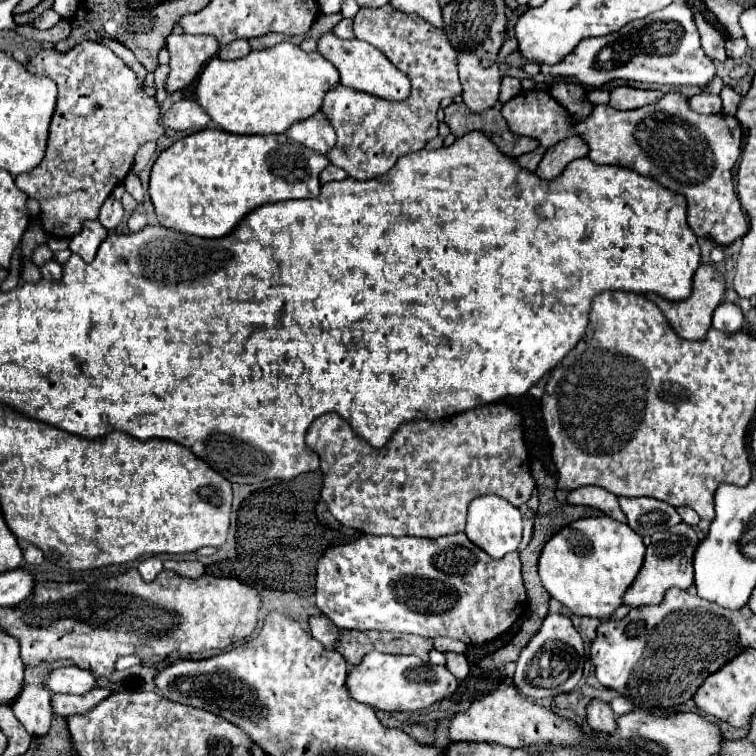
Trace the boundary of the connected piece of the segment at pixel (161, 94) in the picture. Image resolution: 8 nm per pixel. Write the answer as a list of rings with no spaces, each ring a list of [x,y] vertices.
[[[158,65],[154,71],[154,85],[156,85],[156,99],[160,103],[166,97],[166,77],[168,77],[168,65]]]

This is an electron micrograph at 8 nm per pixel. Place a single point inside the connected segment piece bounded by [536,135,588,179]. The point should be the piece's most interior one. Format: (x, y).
(557, 157)

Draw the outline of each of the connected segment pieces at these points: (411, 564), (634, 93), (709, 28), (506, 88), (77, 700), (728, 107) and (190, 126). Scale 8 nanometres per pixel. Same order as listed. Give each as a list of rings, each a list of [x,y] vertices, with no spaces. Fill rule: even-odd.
[[[464,533],[440,537],[440,539],[420,539],[420,537],[380,537],[380,535],[362,535],[360,539],[346,543],[346,545],[332,545],[324,551],[324,555],[318,561],[318,571],[316,571],[316,607],[332,619],[340,629],[356,629],[356,631],[392,631],[392,633],[412,633],[420,637],[450,637],[464,641],[468,645],[482,645],[494,637],[499,637],[508,631],[514,621],[522,615],[524,605],[526,605],[526,589],[522,585],[522,573],[520,573],[520,559],[518,553],[508,553],[506,557],[494,561],[490,555],[486,555],[482,549],[478,549]]]
[[[620,85],[614,87],[610,91],[610,107],[614,109],[638,109],[650,103],[658,103],[662,99],[662,91],[660,89],[634,89],[628,85]]]
[[[688,3],[688,7],[692,9],[694,17],[696,17],[696,23],[698,23],[698,31],[700,31],[700,37],[702,37],[702,47],[704,47],[704,53],[712,59],[712,61],[726,61],[726,49],[724,49],[724,37],[722,33],[710,23],[704,19],[704,15],[692,7]]]
[[[502,63],[502,89],[500,89],[500,103],[506,103],[508,99],[512,99],[514,95],[518,95],[522,91],[520,81],[516,77],[510,77],[508,71],[508,63]]]
[[[90,689],[84,695],[52,695],[52,707],[54,713],[60,717],[86,713],[88,709],[94,709],[94,705],[98,705],[100,701],[108,699],[112,693],[112,689]]]
[[[724,87],[722,93],[720,93],[720,97],[724,101],[722,113],[728,113],[728,115],[736,117],[736,111],[738,111],[738,105],[740,105],[740,95],[732,87]]]
[[[180,99],[164,113],[162,123],[164,127],[176,131],[198,131],[210,123],[210,117],[196,105],[196,101]]]

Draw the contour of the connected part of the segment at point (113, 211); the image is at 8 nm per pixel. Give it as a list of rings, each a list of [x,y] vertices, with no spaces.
[[[108,197],[100,209],[100,217],[98,221],[106,227],[106,229],[114,229],[116,225],[120,225],[124,217],[124,209],[122,209],[122,203],[118,199],[112,199]]]

